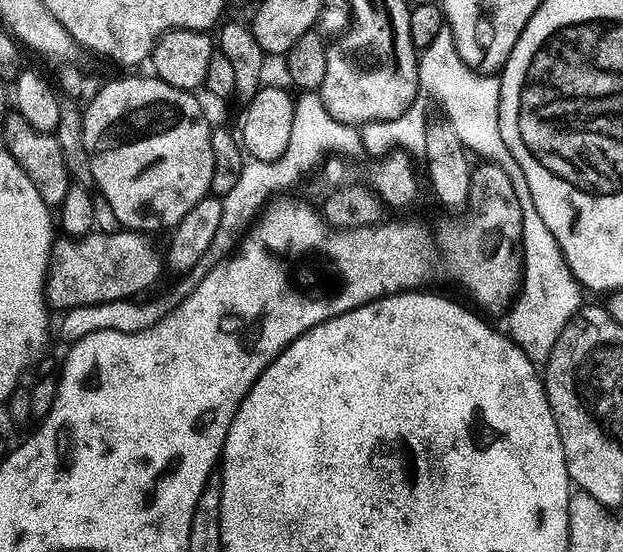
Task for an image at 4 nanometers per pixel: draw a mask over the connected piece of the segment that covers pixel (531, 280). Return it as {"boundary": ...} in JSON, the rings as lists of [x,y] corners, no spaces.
{"boundary":[[[444,27],[436,35],[436,39],[432,39],[432,43],[428,43],[428,47],[421,50],[418,59],[418,83],[421,92],[423,94],[426,92],[442,108],[442,113],[446,116],[443,117],[445,124],[449,125],[454,136],[460,139],[460,143],[466,146],[471,154],[479,153],[482,156],[479,158],[489,159],[504,167],[504,175],[508,175],[508,179],[512,179],[512,191],[516,191],[516,199],[520,199],[520,211],[522,212],[522,240],[520,242],[522,276],[520,292],[516,297],[518,302],[514,301],[508,311],[508,314],[510,313],[508,336],[521,347],[524,345],[524,341],[534,341],[534,339],[546,341],[548,347],[544,347],[544,351],[540,349],[540,355],[530,356],[530,360],[535,363],[545,363],[550,358],[552,347],[556,347],[556,339],[560,339],[560,331],[564,331],[564,327],[573,319],[574,314],[582,308],[584,290],[572,275],[568,263],[556,243],[556,235],[552,235],[552,231],[548,231],[544,219],[540,219],[540,211],[536,211],[536,203],[532,203],[532,191],[528,191],[528,179],[524,179],[524,171],[520,167],[520,163],[516,163],[516,159],[512,159],[512,151],[508,151],[508,143],[504,143],[504,138],[500,135],[500,119],[498,118],[500,80],[497,76],[479,73],[477,69],[468,67],[456,51],[452,31],[448,27]]]}

